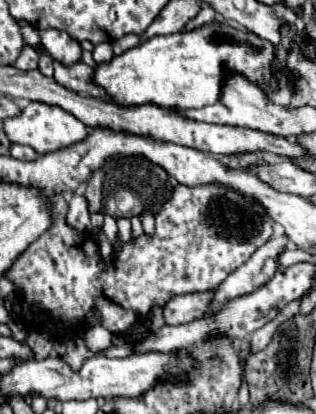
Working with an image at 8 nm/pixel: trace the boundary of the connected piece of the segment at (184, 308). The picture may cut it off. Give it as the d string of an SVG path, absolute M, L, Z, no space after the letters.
M215 290L181 294L181 296L171 298L163 310L165 324L183 324L183 322L191 322L195 318L201 318L209 310L213 296L215 296Z

